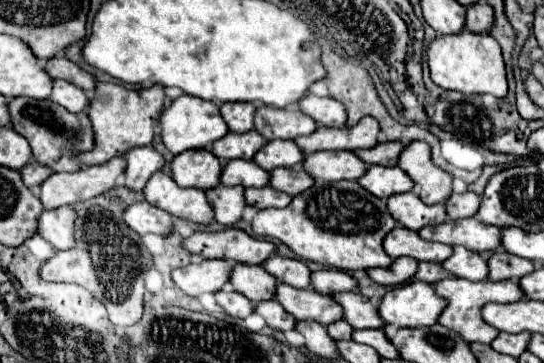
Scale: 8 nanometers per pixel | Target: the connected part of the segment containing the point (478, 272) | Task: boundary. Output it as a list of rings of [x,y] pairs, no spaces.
[[[454,246],[454,254],[446,262],[442,262],[442,266],[458,278],[466,278],[474,282],[488,278],[486,260],[478,252],[472,252],[464,246]]]

